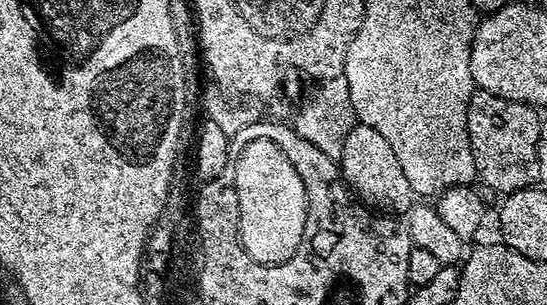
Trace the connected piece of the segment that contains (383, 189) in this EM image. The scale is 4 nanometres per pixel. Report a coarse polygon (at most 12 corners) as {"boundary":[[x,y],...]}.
{"boundary":[[357,123],[340,146],[343,182],[378,213],[414,197],[386,137]]}

